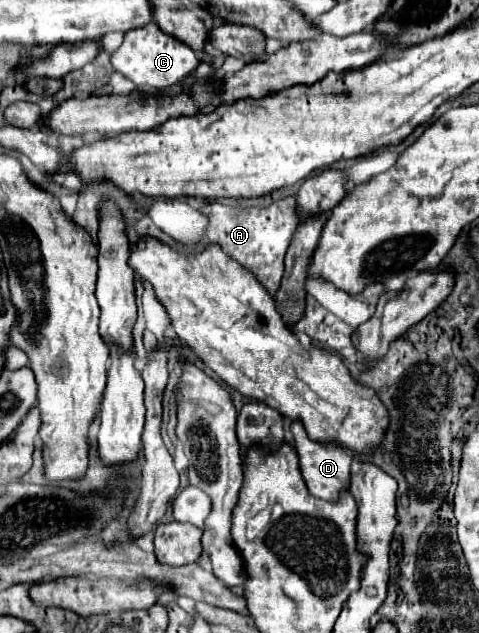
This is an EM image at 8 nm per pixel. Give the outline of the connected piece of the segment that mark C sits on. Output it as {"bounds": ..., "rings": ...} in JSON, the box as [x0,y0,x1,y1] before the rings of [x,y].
{"bounds":[112,22,200,92],"rings":[[[150,22],[144,28],[136,28],[126,32],[122,46],[112,54],[112,66],[116,72],[130,78],[138,90],[150,92],[150,90],[166,90],[172,86],[178,86],[192,70],[196,70],[200,64],[198,56],[192,48],[184,46],[184,42],[178,42],[170,34],[164,34],[156,22]]]}

